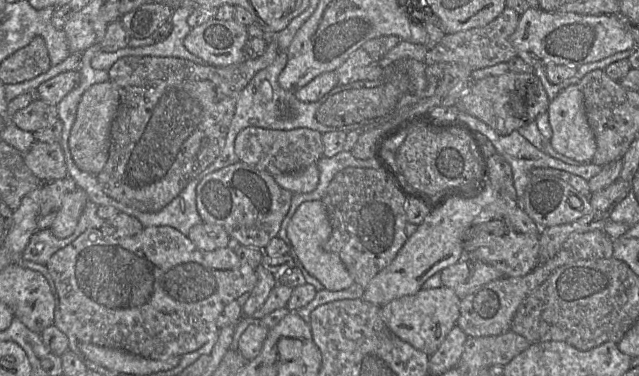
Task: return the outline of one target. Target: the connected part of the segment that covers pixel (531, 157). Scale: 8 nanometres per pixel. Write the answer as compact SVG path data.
M459 111L457 118L462 122L468 124L471 128L475 129L477 132L482 133L485 137L487 137L492 145L495 147L497 153L499 153L510 165L513 176L513 185L515 187L516 195L517 195L517 204L518 206L524 210L524 192L525 188L530 182L532 175L531 171L537 167L549 167L558 170L562 170L577 176L584 178L589 181L593 176L597 175L603 166L596 165L593 163L581 164L578 166L569 165L561 160L553 158L548 154L538 150L534 147L528 140L526 140L517 130L514 130L509 135L500 135L495 132L492 128L486 125L481 120L467 114L464 111Z

